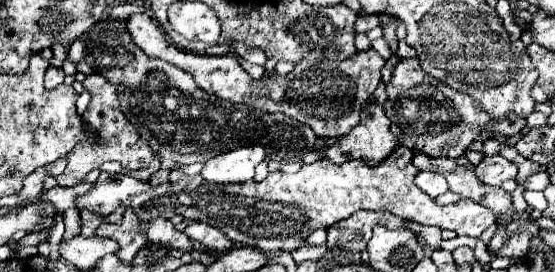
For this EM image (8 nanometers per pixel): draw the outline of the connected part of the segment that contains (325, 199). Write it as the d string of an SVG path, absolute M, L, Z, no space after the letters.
M397 147L393 151L393 155L389 155L389 159L385 159L385 163L379 163L377 167L369 167L367 163L361 163L361 159L355 161L347 161L343 165L335 165L331 163L327 157L315 161L313 165L303 165L297 173L269 173L267 179L263 179L261 183L257 181L245 181L245 183L209 183L205 181L201 175L195 177L187 177L183 175L177 183L165 181L161 185L149 185L145 181L139 181L135 177L129 175L121 175L121 173L101 173L99 179L95 181L95 185L79 195L75 199L75 209L77 211L91 211L93 215L99 217L107 217L111 213L115 213L119 207L129 207L135 211L135 215L141 221L151 221L157 217L165 217L171 219L173 215L181 215L183 219L189 221L201 221L201 223L209 223L211 227L217 227L219 231L223 231L233 243L239 245L249 245L249 247L257 247L265 253L275 253L275 251L295 251L299 247L303 247L305 239L315 231L315 229L327 229L333 223L347 219L351 213L367 209L367 211L379 211L379 209L387 209L393 215L401 217L401 219L413 219L421 225L437 225L441 229L453 229L457 235L469 235L469 237L479 237L489 225L495 223L493 213L483 207L473 203L471 199L459 199L453 205L437 205L429 195L425 195L419 187L415 187L413 179L417 175L417 169L413 167L413 151L407 147Z

